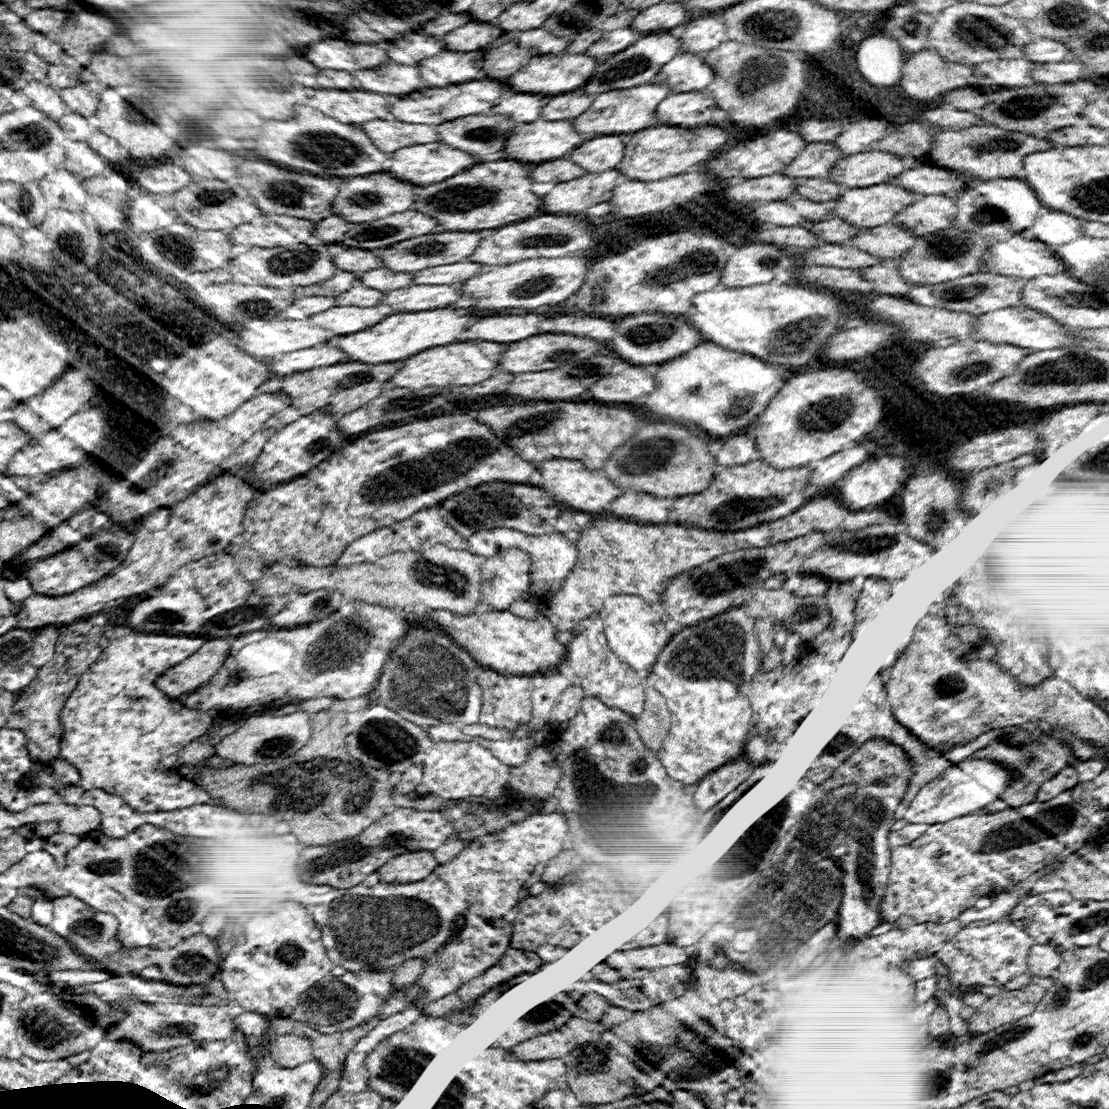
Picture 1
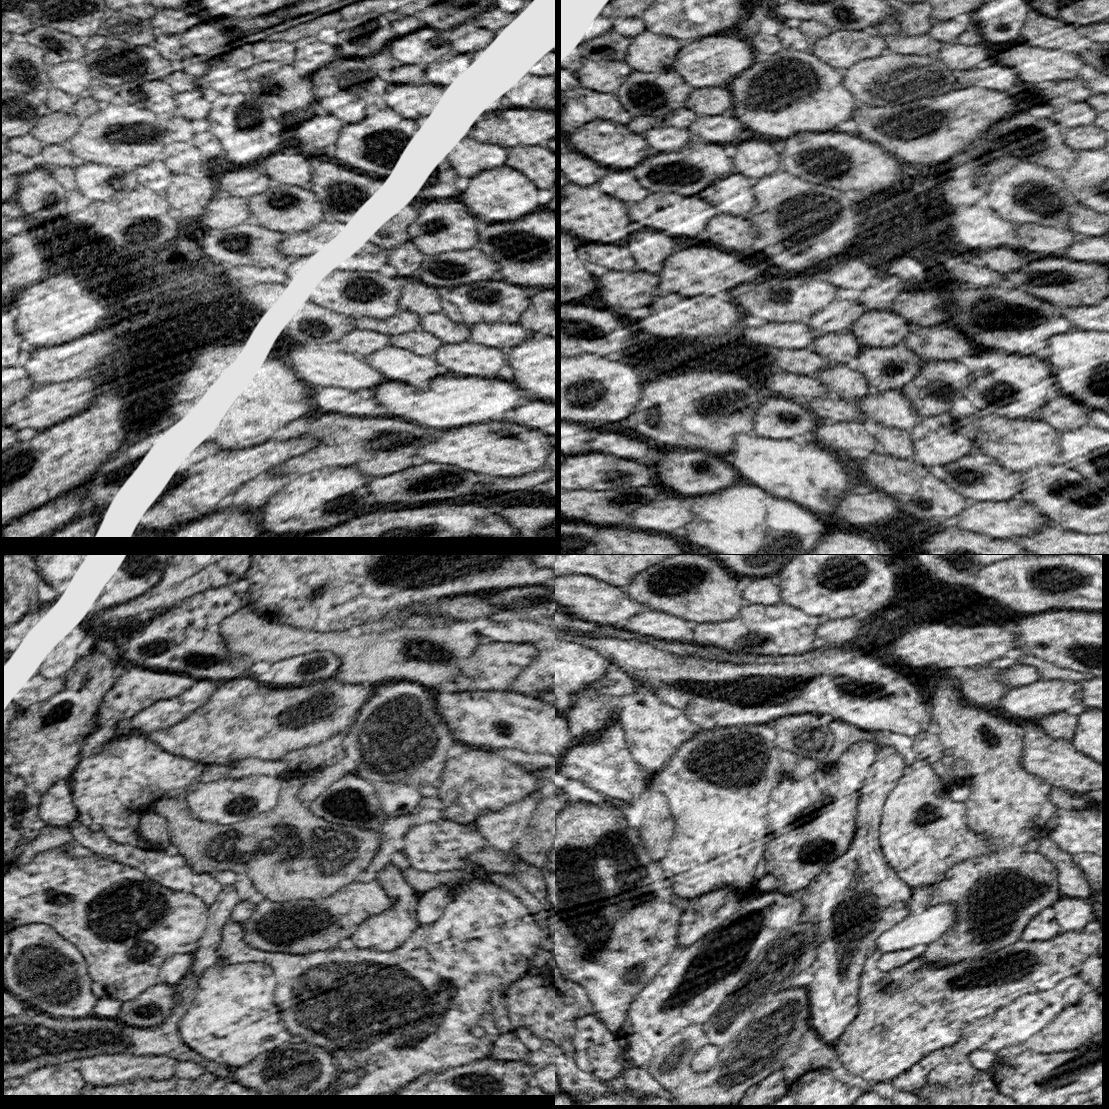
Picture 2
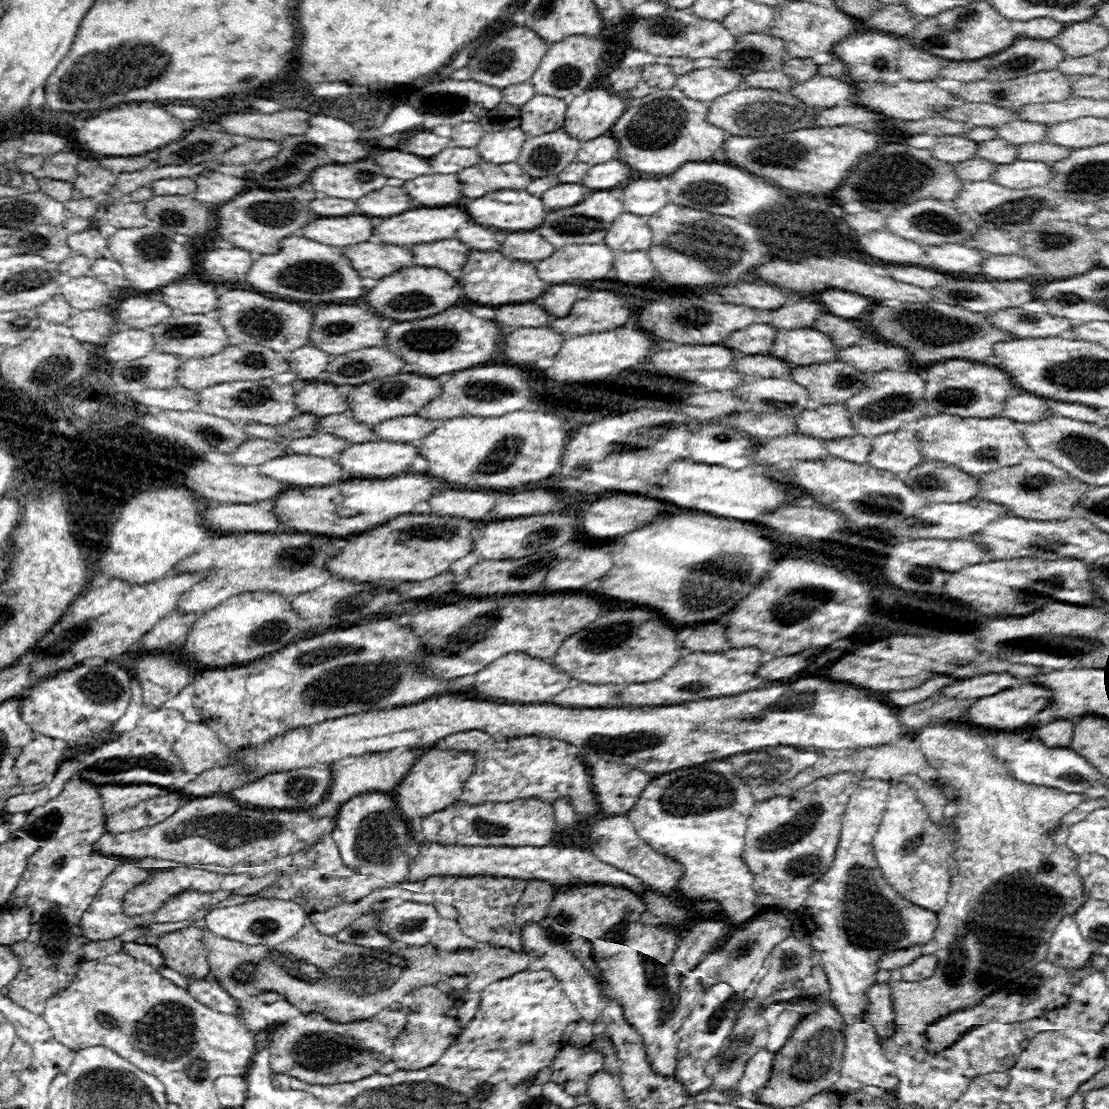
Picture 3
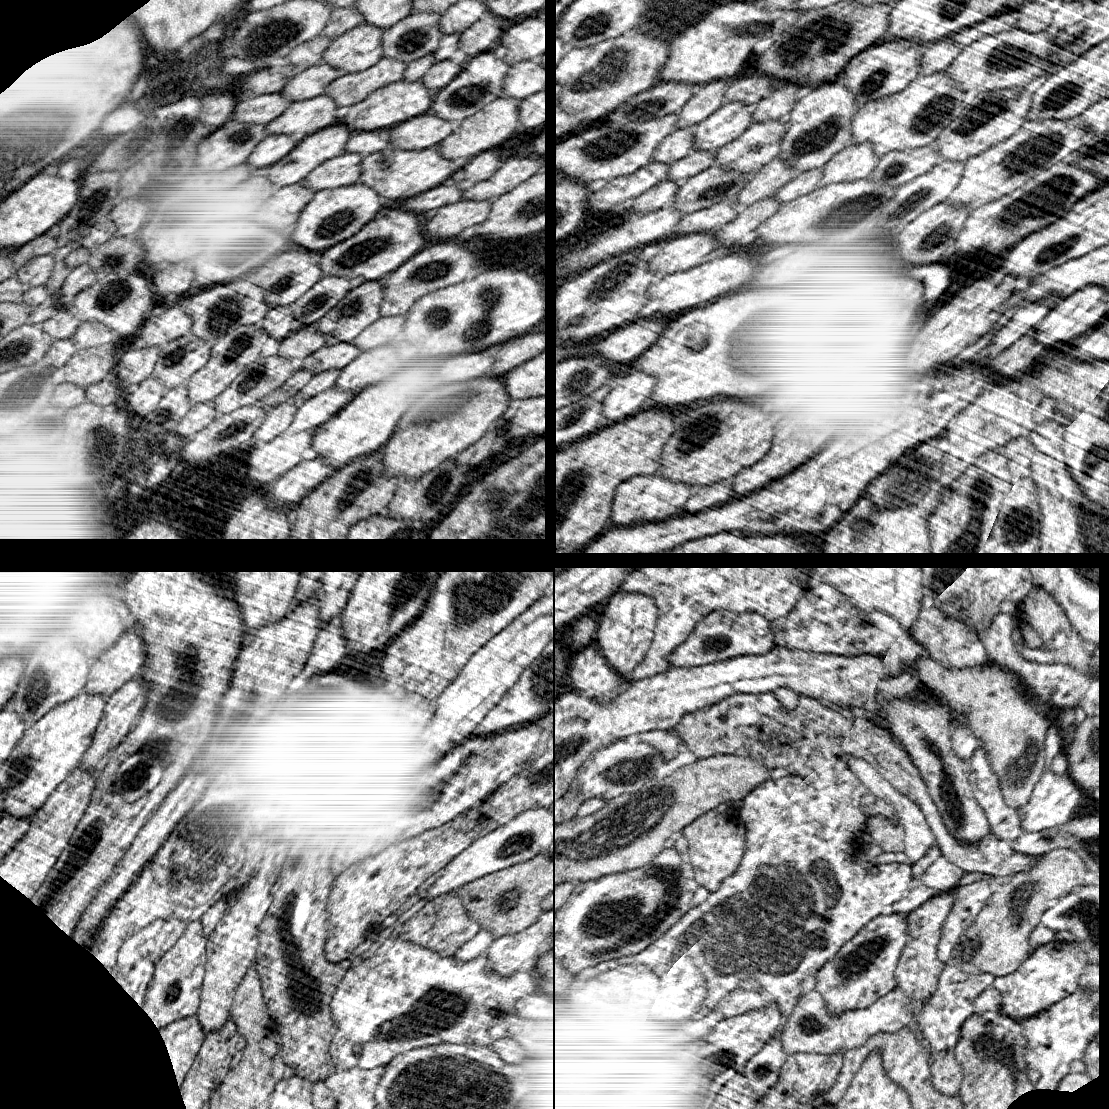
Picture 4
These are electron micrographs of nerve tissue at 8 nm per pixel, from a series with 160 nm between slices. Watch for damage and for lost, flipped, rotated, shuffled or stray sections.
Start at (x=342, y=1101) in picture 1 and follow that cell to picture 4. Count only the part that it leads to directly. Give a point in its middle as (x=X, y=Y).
(x=877, y=1107)

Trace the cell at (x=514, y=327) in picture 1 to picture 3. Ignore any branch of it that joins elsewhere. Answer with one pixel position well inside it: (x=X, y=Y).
(x=480, y=506)

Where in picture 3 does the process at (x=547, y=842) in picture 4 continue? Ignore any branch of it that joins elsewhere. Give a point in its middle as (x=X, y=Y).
(x=267, y=923)

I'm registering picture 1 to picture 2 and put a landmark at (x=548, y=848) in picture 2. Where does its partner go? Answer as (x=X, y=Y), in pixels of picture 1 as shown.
(x=561, y=766)

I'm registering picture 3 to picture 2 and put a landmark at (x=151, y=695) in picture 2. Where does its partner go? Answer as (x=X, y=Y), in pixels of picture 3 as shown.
(x=128, y=809)

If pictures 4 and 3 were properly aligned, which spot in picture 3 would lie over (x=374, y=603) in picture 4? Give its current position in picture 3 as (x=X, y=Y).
(x=211, y=633)

